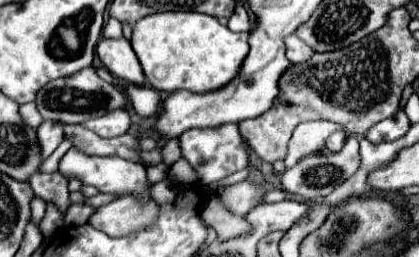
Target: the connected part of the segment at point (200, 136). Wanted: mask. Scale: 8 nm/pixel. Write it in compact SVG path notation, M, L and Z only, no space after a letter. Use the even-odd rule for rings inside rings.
M232 123L222 125L218 129L190 129L180 135L180 149L182 149L182 157L196 171L200 185L216 183L248 167L248 149L244 141L240 141L238 125L232 125Z

